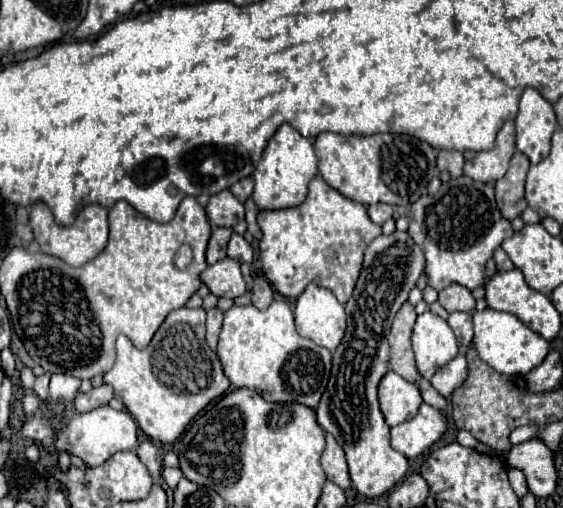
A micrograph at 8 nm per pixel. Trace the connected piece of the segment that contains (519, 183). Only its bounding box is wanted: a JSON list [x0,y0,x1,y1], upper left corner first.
[496,151,530,219]

